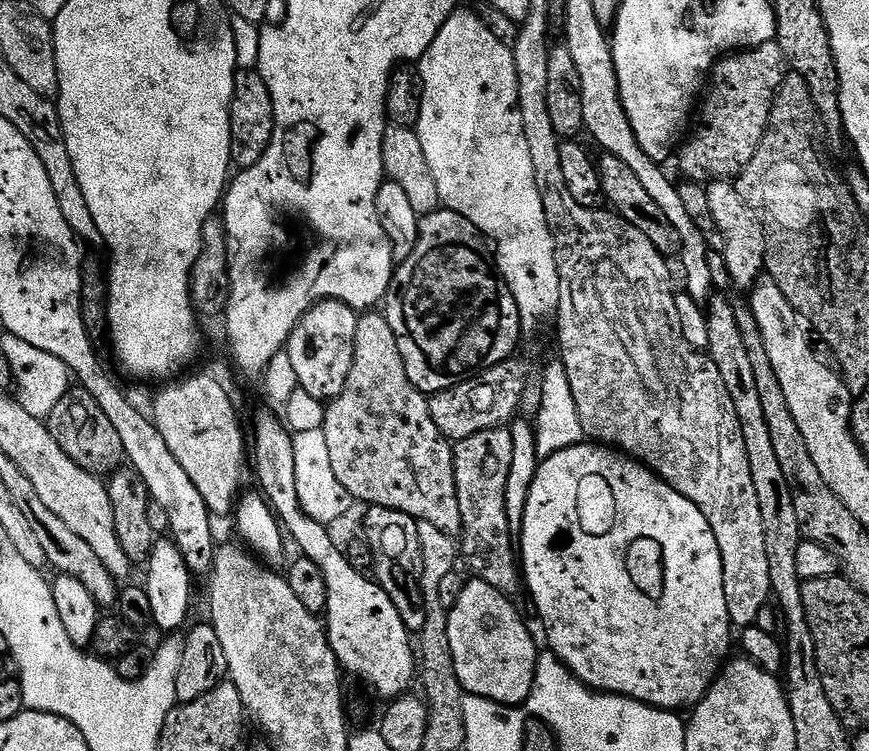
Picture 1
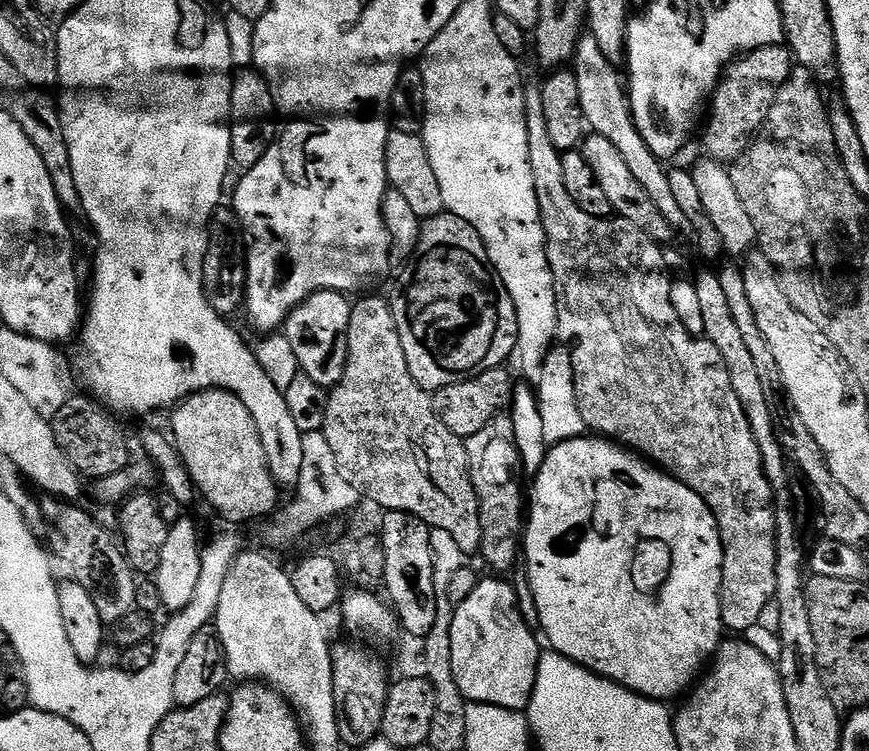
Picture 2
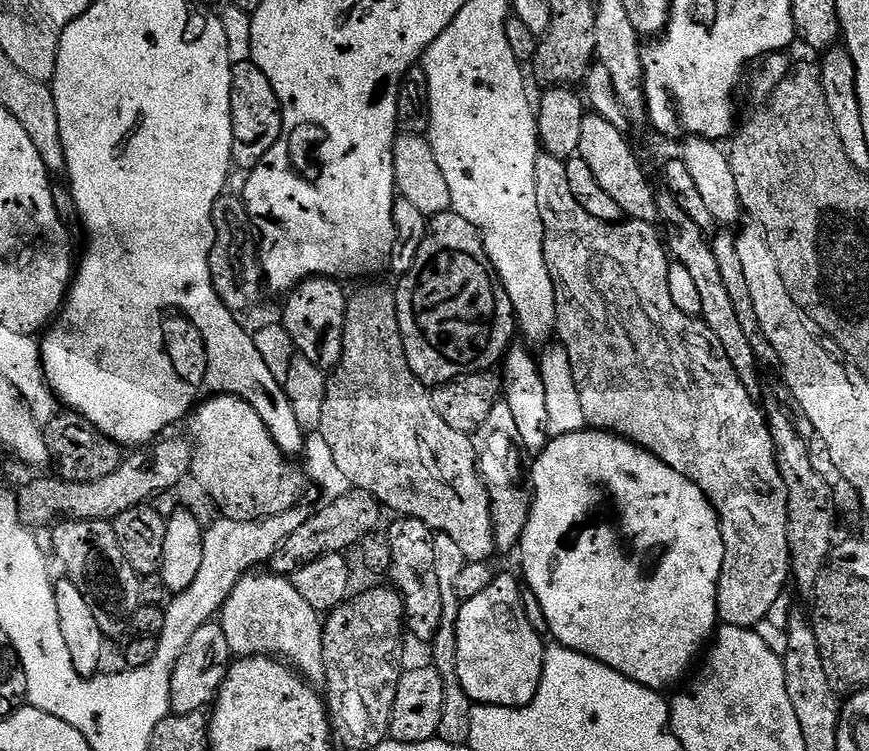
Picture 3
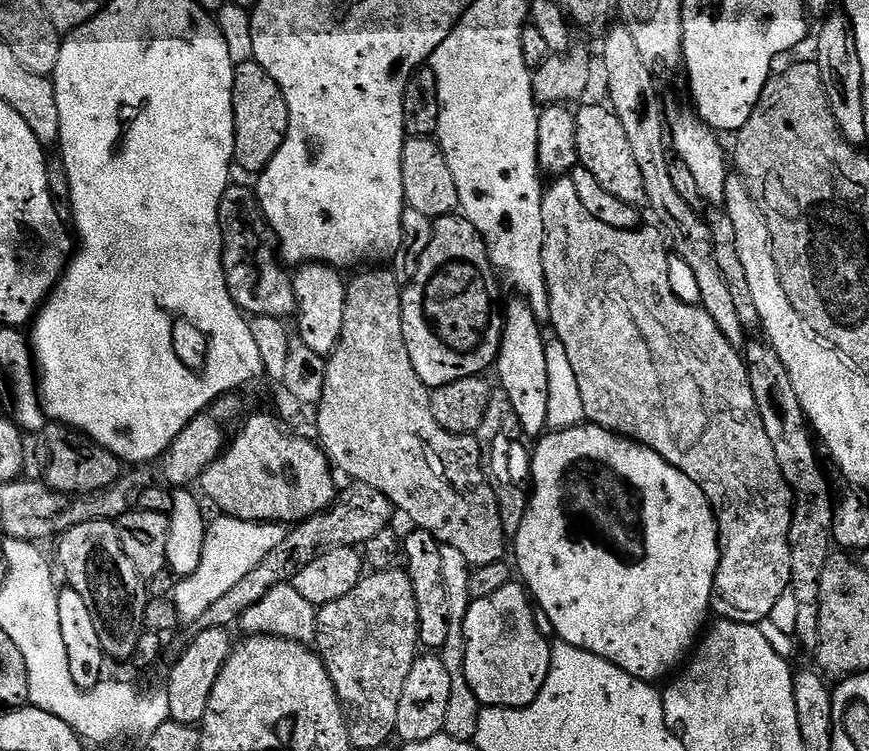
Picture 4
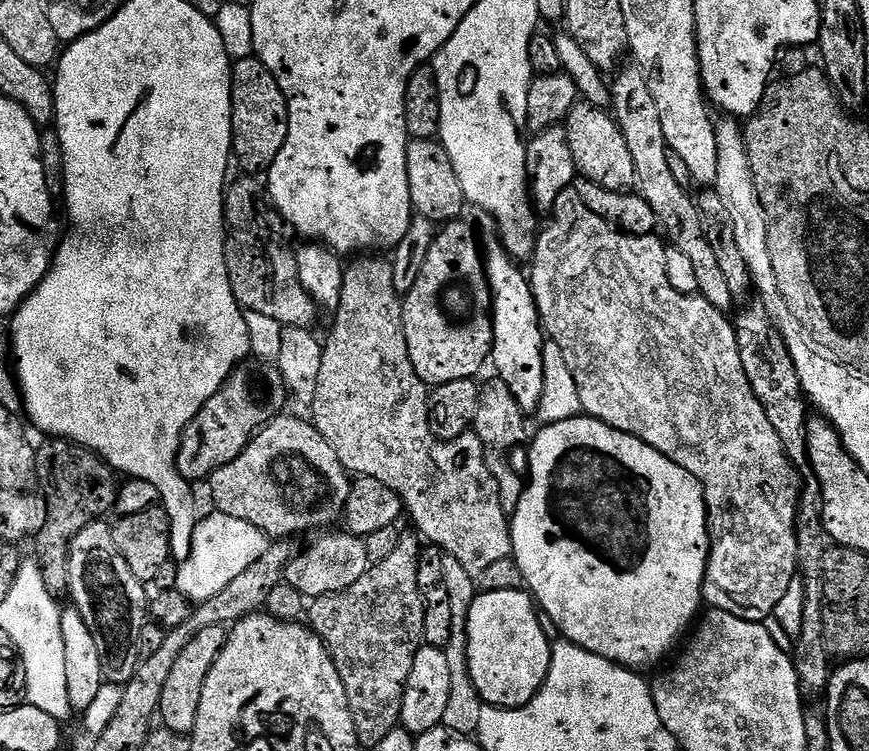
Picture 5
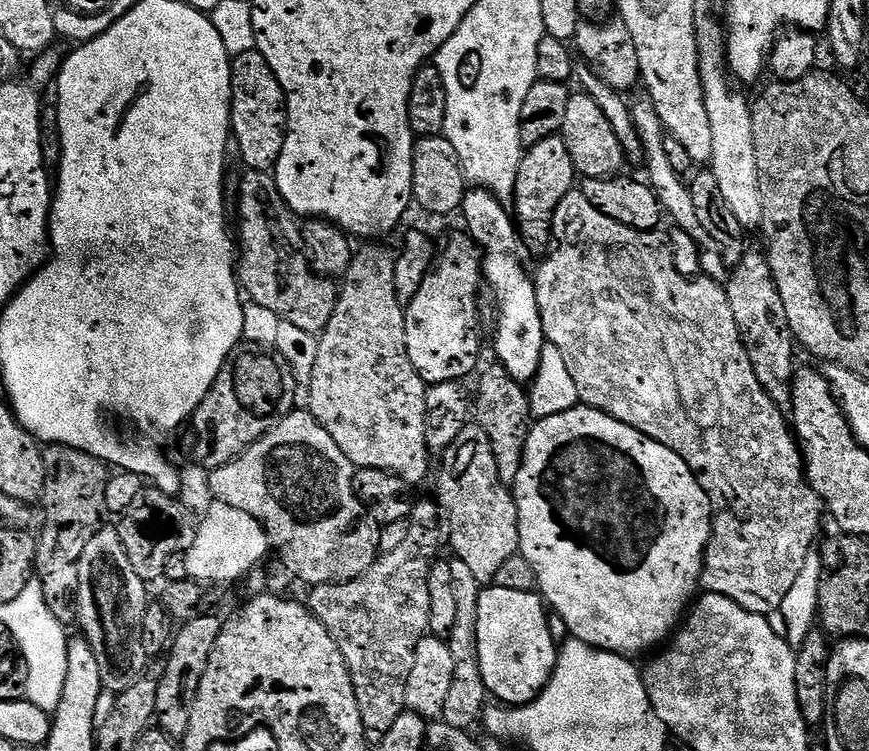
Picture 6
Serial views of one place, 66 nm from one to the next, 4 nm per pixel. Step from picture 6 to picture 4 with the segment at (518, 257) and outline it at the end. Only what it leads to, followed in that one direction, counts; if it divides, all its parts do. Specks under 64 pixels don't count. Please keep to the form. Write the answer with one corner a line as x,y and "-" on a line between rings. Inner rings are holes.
519,296
513,297
504,308
504,328
500,339
499,354
494,365
498,372
499,387
506,393
518,416
520,429
527,436
538,438
545,433
549,402
549,378
547,377
545,339
542,338
540,321
530,310
529,304

